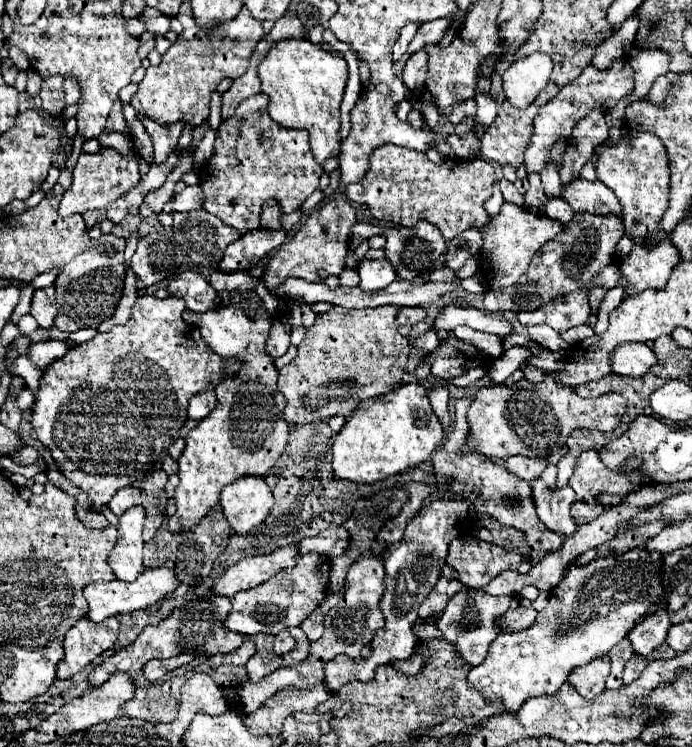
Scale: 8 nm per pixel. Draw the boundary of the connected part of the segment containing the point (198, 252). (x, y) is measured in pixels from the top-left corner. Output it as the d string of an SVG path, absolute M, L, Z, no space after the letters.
M204 209L174 213L172 231L176 243L186 249L188 257L202 265L220 263L226 247L240 237L236 229L228 227Z

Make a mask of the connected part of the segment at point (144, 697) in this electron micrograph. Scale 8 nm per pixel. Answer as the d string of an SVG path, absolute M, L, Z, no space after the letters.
M172 677L162 685L154 685L154 693L150 691L152 685L138 689L136 697L126 703L124 711L130 717L140 717L150 723L168 723L176 717L180 705L180 685L184 677Z

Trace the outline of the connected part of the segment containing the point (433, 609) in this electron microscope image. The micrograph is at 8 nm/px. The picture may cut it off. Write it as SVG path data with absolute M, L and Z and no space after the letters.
M440 577L436 587L432 589L432 593L424 599L424 603L420 605L418 609L418 615L420 617L428 617L428 615L436 615L438 611L444 611L446 603L448 603L448 597L446 597L446 587L448 587L448 579Z

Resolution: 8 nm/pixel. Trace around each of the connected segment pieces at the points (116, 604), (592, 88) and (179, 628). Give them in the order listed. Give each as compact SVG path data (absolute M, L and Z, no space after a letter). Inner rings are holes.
M156 567L156 569L144 569L144 573L140 573L140 577L132 583L126 583L126 581L96 581L96 583L90 583L86 589L84 589L84 597L88 601L88 613L86 617L94 623L102 623L106 617L112 617L112 615L124 615L124 613L132 613L136 609L144 609L148 605L154 605L156 601L164 599L170 591L174 591L178 587L178 581L176 581L176 575L174 571L170 571L168 567Z
M616 59L612 63L612 67L608 71L600 71L594 65L588 65L580 77L574 79L574 83L566 85L550 103L542 105L536 119L534 119L534 135L526 147L526 171L530 173L538 173L544 171L544 167L550 163L550 151L558 141L564 141L572 135L572 129L576 127L576 123L590 113L592 109L598 109L602 113L610 111L624 95L634 91L634 71L628 65L628 59Z
M206 595L206 597L190 601L186 607L176 609L168 619L160 621L156 627L146 627L132 645L116 651L102 665L98 665L90 673L88 683L94 687L102 685L114 673L128 673L134 679L142 679L142 667L150 659L168 659L168 657L180 655L180 653L218 655L218 653L236 651L246 639L254 641L256 637L234 633L234 631L228 631L228 627L224 627L224 619L226 619L230 609L232 609L232 601L224 599L224 597L216 597L216 595Z

